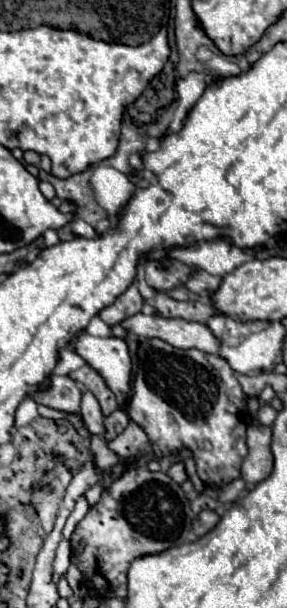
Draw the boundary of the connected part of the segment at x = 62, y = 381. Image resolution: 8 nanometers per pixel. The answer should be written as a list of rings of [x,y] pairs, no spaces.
[[[51,375],[49,387],[33,393],[33,399],[35,399],[37,403],[41,403],[41,405],[51,407],[51,409],[79,415],[81,389],[79,389],[79,385],[77,385],[71,377]]]

